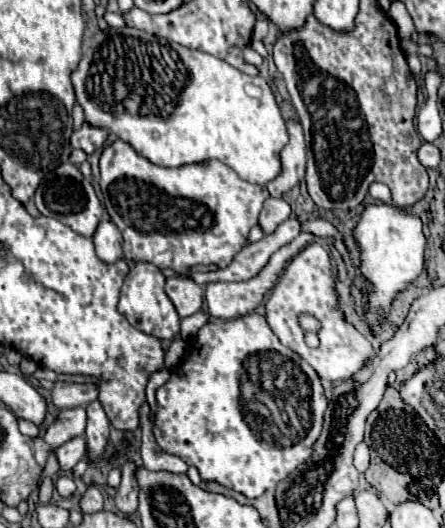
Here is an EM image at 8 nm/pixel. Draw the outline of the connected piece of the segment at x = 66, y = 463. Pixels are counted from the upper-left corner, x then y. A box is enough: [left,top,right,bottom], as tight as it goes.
[55,437,87,471]

